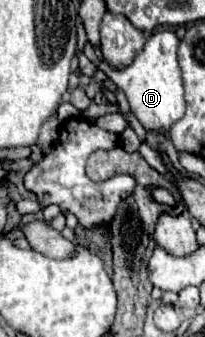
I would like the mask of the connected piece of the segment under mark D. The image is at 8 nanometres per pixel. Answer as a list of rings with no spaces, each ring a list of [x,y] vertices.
[[[171,30],[155,32],[147,40],[143,52],[133,60],[133,64],[127,66],[125,70],[117,70],[117,72],[97,57],[89,42],[85,45],[83,53],[95,64],[97,69],[106,73],[117,84],[117,88],[121,88],[125,92],[131,112],[135,114],[135,118],[143,124],[143,128],[147,132],[167,132],[171,128],[171,124],[181,120],[185,114],[181,68],[177,64],[177,56],[175,56],[177,46],[179,46],[179,38],[175,36],[175,32],[171,32]]]

